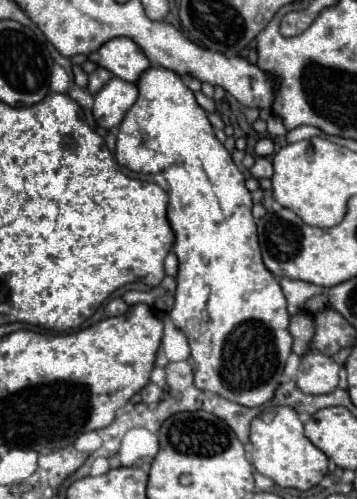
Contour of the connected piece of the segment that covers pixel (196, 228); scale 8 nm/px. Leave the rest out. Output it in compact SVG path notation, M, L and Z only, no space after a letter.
M150 67L136 83L140 95L126 113L116 137L116 161L140 179L150 179L168 191L168 221L174 229L178 255L178 289L170 321L186 335L192 359L196 361L194 383L202 391L212 391L228 401L260 407L272 399L286 359L292 349L288 333L288 309L280 283L264 267L256 223L252 217L252 197L244 185L244 173L234 165L232 155L216 139L206 111L196 103L184 79L164 67Z

